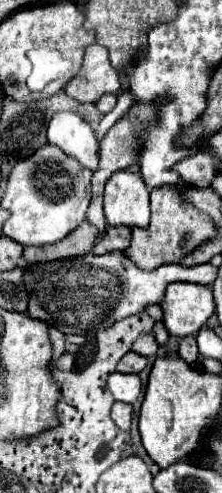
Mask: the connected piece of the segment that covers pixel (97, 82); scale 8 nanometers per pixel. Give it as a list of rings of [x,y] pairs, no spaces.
[[[92,43],[86,47],[84,65],[64,91],[80,103],[96,103],[102,95],[120,91],[120,75],[110,65],[108,51],[102,45]]]

